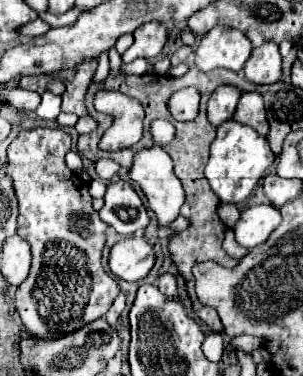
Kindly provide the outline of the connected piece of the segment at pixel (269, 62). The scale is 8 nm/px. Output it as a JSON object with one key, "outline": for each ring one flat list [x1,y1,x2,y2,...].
{"outline":[[264,42,262,46,254,48,246,66,244,74,254,84,274,84,282,78,282,56,276,42]]}

